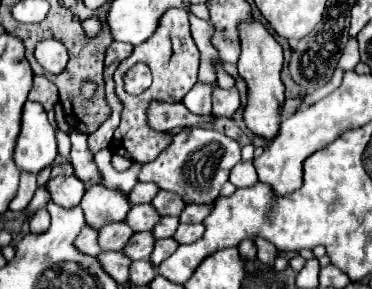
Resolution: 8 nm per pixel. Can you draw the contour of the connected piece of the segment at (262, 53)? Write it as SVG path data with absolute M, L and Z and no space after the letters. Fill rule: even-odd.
M258 20L242 22L240 24L240 58L238 58L238 74L248 84L248 106L244 110L246 126L262 136L272 140L278 134L280 122L282 122L282 102L284 102L284 84L280 80L282 70L282 46L276 42L276 38L266 30L266 26Z

